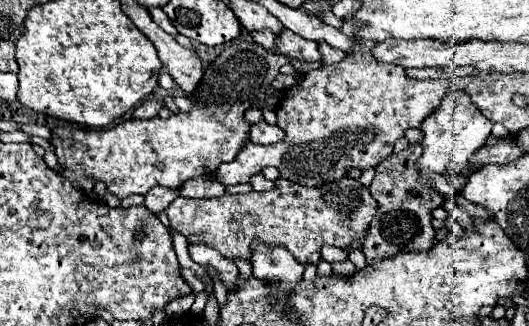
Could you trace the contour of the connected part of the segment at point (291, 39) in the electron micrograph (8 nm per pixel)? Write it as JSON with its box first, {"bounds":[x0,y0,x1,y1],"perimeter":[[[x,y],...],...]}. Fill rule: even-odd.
{"bounds":[274,31,320,61],"perimeter":[[[280,31],[280,35],[276,35],[274,53],[280,53],[288,59],[298,59],[298,61],[320,61],[318,43],[302,39],[292,31]]]}

